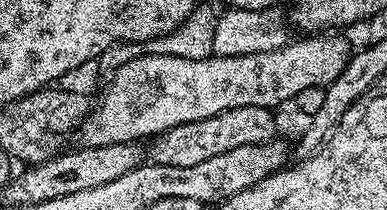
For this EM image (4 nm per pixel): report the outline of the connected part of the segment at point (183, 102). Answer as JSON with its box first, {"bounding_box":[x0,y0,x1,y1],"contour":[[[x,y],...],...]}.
{"bounding_box":[78,36,353,146],"contour":[[[299,36],[299,39],[289,40],[285,45],[273,51],[257,52],[256,54],[247,55],[221,55],[212,56],[207,59],[182,59],[179,56],[171,55],[147,55],[140,54],[139,58],[129,60],[127,64],[121,64],[121,68],[117,68],[115,74],[110,76],[106,83],[107,91],[103,94],[103,99],[97,102],[91,113],[83,119],[78,127],[80,143],[83,146],[108,146],[109,144],[121,144],[122,142],[139,142],[154,139],[156,136],[163,134],[169,128],[177,128],[181,124],[191,124],[197,120],[205,120],[209,116],[217,116],[223,110],[232,110],[233,108],[245,108],[246,106],[256,106],[257,108],[276,108],[282,102],[290,103],[301,92],[305,92],[305,88],[325,88],[329,84],[333,84],[333,80],[337,80],[337,76],[341,76],[341,72],[345,72],[345,64],[351,59],[353,53],[352,47],[347,47],[347,42],[343,38],[335,38],[339,36]]]}

